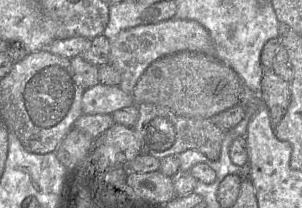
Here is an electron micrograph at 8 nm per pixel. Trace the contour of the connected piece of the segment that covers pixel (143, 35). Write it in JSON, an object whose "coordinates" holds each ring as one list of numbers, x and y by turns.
{"coordinates":[[171,18,155,24,143,24,123,30,109,40,109,64,121,75,121,90,130,95,133,95,134,88,145,70,164,56,187,51,215,57,214,44,208,30,194,20]]}

